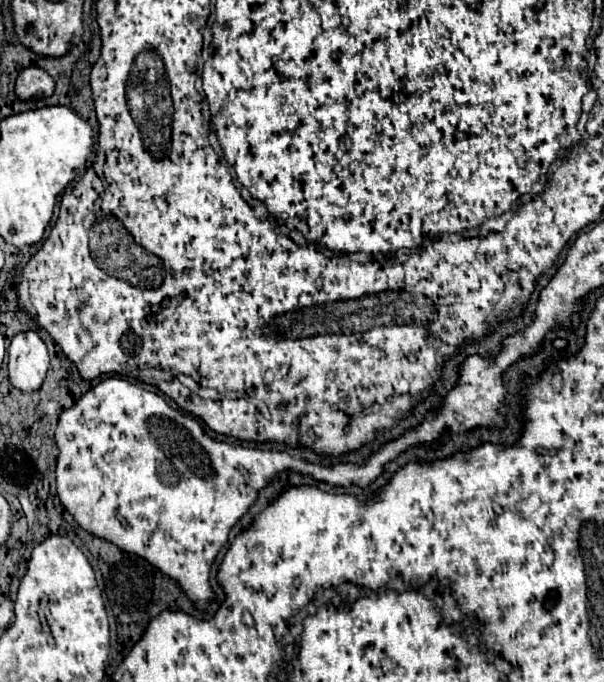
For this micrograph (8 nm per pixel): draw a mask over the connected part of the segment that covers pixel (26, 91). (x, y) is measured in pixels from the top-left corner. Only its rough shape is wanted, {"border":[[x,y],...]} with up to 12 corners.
{"border":[[39,66],[21,70],[15,94],[21,100],[51,96],[55,80]]}

